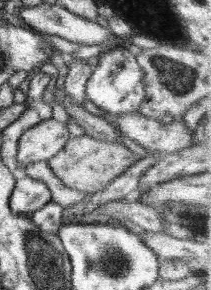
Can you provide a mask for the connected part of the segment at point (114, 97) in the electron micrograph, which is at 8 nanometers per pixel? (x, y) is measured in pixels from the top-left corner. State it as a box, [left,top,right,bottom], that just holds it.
[86,47,145,114]

